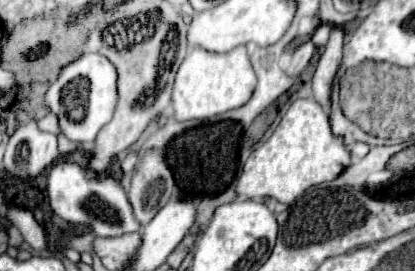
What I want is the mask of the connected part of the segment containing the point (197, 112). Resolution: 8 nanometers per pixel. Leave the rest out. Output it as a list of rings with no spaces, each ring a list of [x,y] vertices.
[[[238,46],[226,54],[208,52],[204,48],[192,48],[176,72],[174,92],[172,92],[174,118],[178,122],[208,120],[216,114],[240,108],[250,100],[254,86],[256,86],[256,76],[250,58],[246,54],[246,46]]]

